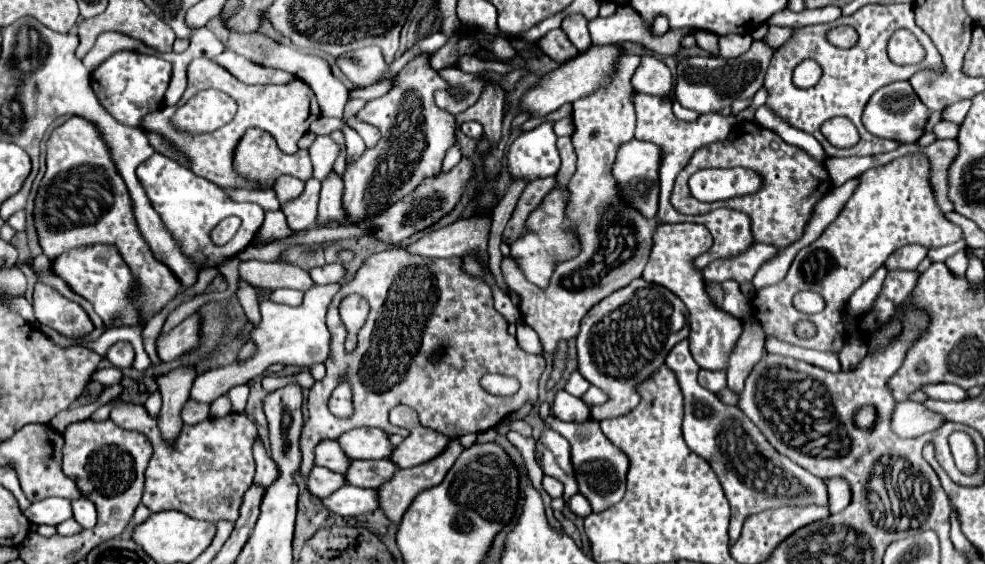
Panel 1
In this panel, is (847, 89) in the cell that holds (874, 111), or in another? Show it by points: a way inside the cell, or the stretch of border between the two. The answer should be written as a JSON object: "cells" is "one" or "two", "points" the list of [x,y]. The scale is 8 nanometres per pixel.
{"cells":"two","points":[[900,144],[894,140],[873,136],[863,126],[862,115],[867,102],[871,99],[871,96],[875,95],[877,90],[896,81],[909,81]]}

